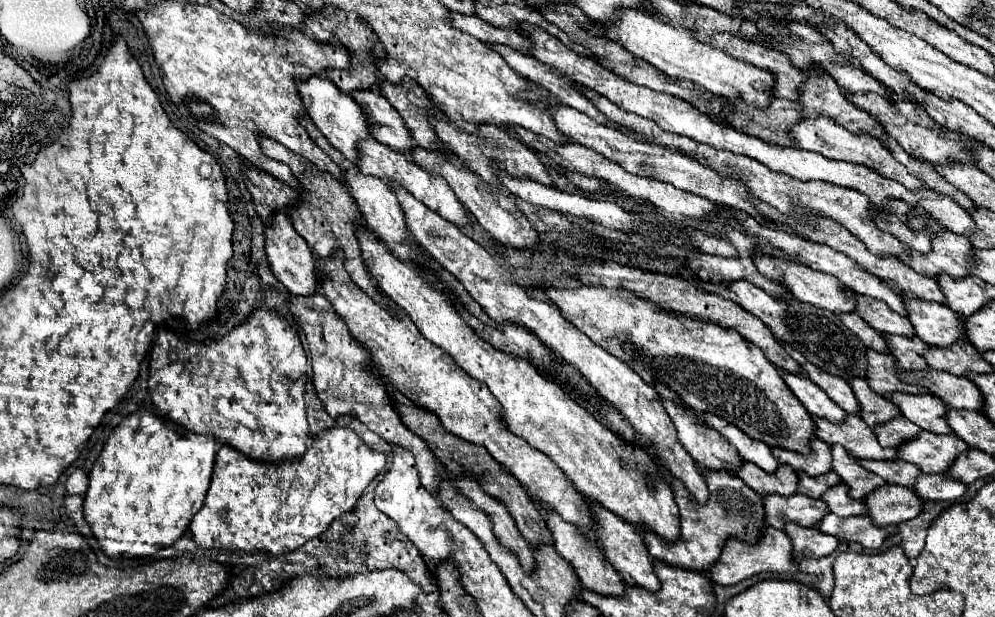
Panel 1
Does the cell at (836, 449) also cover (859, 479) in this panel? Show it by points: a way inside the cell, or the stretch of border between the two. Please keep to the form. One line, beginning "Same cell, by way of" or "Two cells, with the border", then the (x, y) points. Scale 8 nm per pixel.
Same cell, by way of (854, 485)

